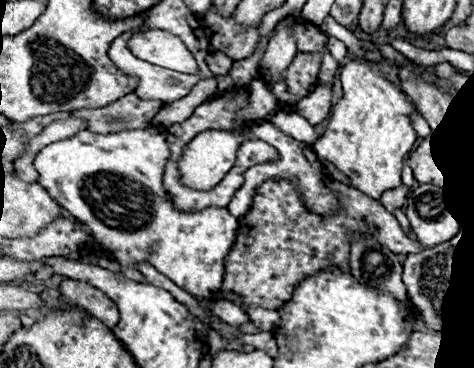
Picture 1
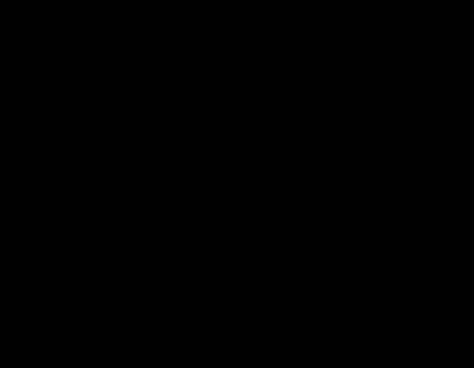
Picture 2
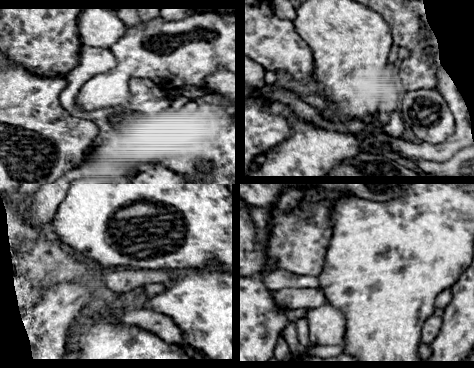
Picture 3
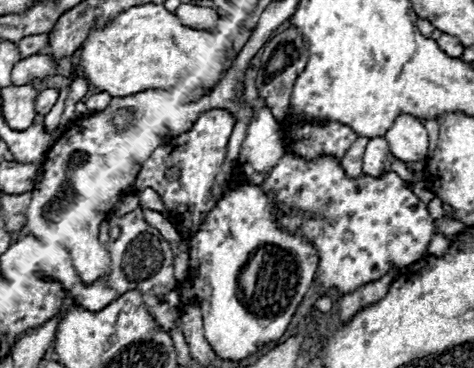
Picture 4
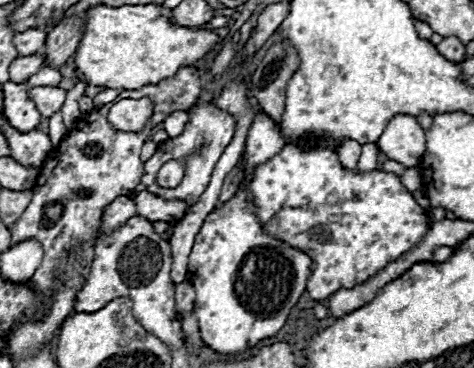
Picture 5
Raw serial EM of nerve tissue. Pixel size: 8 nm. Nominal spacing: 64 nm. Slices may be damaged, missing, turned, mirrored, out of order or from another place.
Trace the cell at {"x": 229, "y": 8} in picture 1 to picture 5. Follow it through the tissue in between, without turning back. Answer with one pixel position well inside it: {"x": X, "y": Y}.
{"x": 12, "y": 203}

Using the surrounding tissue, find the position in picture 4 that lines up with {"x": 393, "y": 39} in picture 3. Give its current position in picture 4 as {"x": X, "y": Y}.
{"x": 161, "y": 1}

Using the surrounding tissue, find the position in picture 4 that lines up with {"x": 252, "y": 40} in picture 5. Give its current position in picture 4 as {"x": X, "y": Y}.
{"x": 255, "y": 36}

